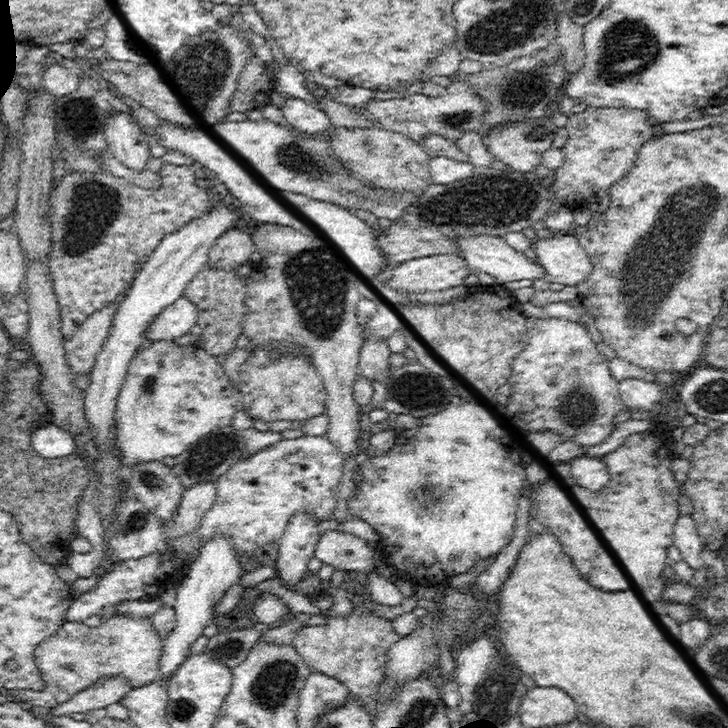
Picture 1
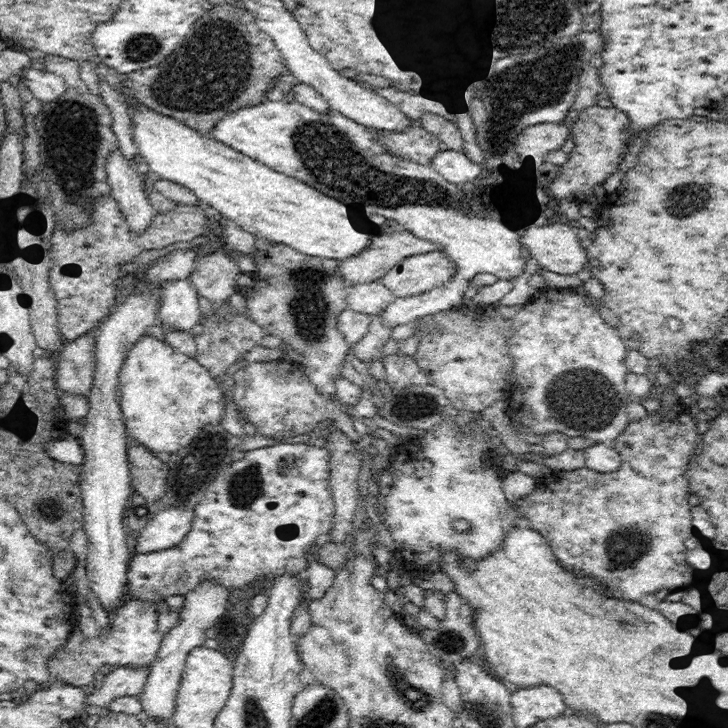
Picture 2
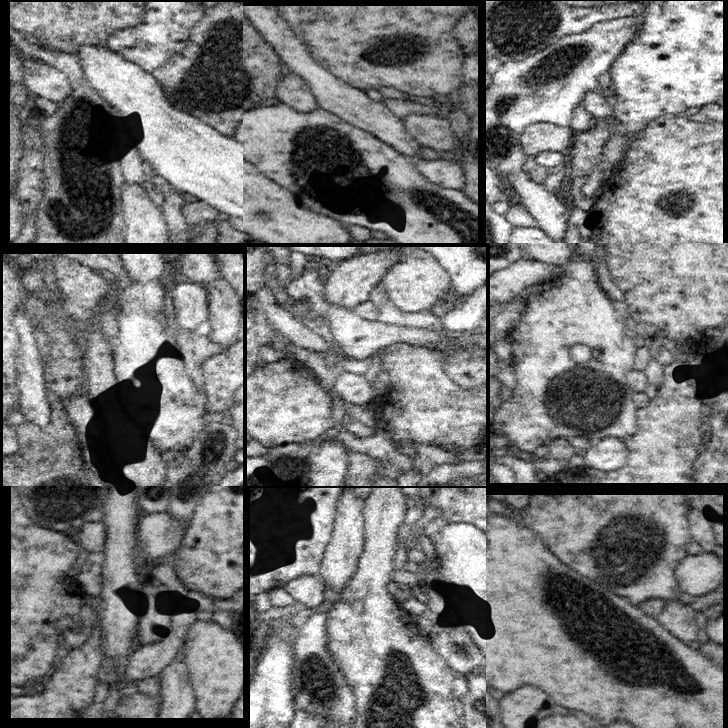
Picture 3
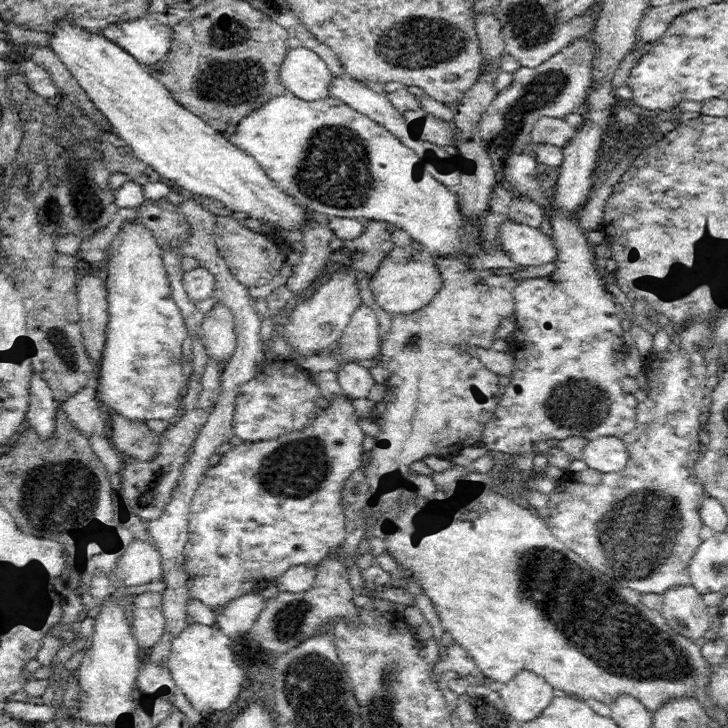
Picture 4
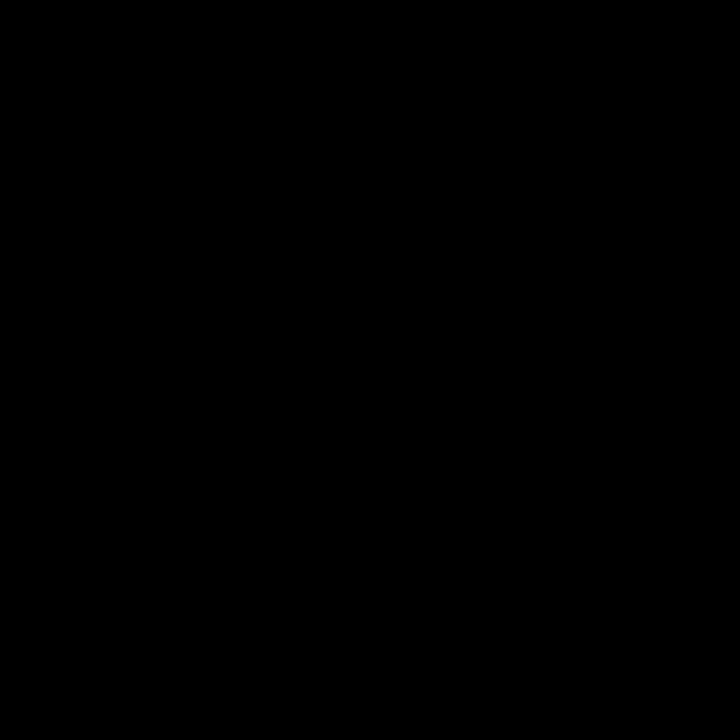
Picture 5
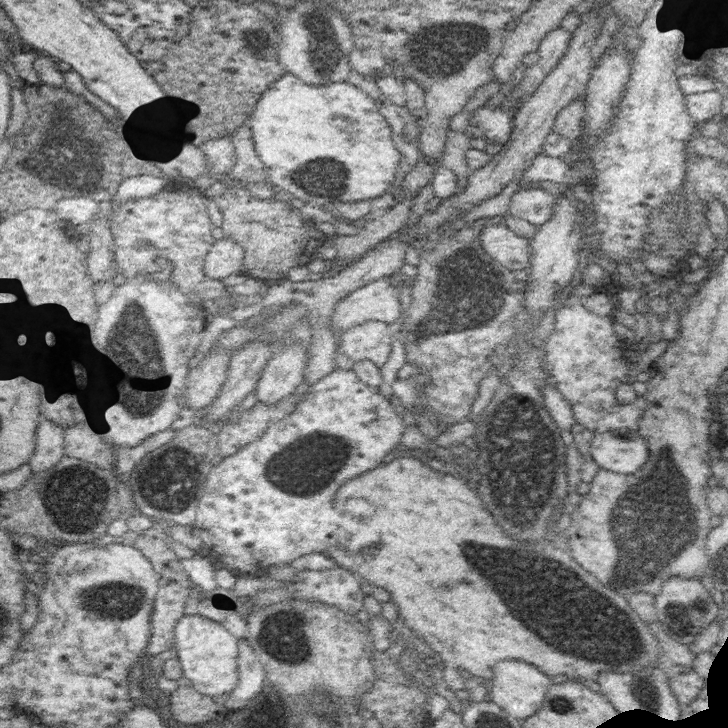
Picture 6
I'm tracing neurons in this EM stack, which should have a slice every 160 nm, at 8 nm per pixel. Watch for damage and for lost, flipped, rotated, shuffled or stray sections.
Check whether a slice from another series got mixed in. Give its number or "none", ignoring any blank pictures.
none

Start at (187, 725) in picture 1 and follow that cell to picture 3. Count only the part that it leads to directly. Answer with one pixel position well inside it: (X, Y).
(215, 660)

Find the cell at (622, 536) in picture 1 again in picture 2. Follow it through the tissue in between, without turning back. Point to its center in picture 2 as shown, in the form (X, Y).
(628, 528)

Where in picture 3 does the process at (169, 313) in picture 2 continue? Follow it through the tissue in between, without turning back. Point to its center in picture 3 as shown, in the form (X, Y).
(191, 300)

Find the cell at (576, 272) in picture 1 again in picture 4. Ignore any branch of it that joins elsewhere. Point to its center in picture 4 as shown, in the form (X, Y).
(528, 248)

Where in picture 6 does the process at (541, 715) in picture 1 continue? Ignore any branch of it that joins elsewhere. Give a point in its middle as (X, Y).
(519, 689)

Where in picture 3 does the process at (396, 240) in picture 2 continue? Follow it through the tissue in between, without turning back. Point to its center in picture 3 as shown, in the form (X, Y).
(351, 282)

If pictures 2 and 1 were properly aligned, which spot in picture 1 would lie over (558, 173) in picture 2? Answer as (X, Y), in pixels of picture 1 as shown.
(554, 177)

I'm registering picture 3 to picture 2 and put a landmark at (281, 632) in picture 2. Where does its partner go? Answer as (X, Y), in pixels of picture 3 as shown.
(288, 634)

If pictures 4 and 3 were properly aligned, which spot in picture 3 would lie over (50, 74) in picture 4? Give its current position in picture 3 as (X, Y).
(59, 76)

